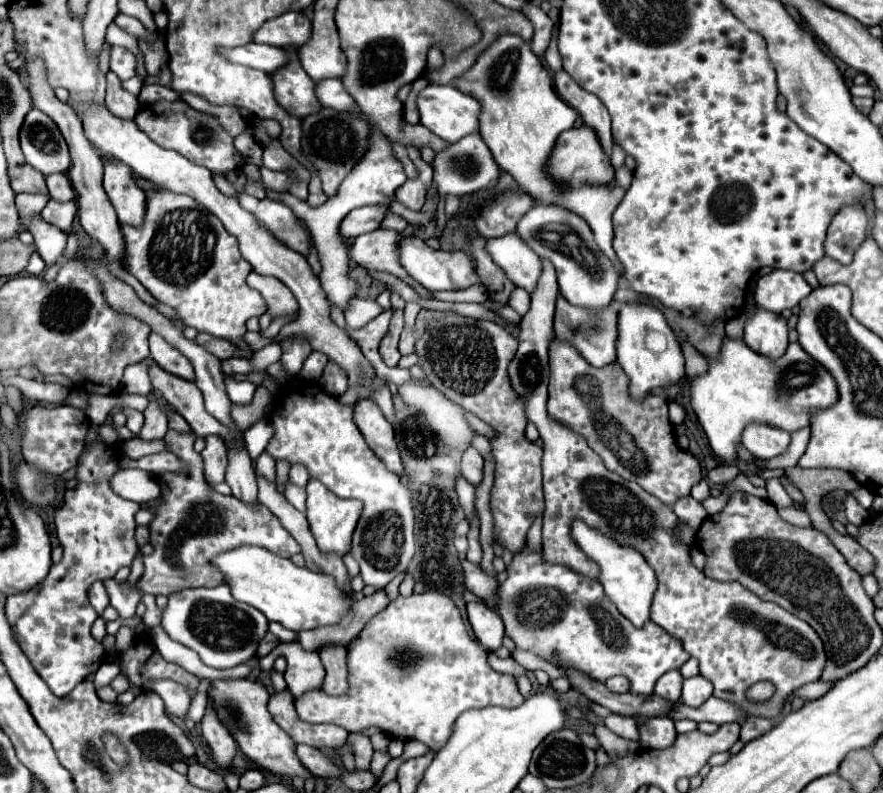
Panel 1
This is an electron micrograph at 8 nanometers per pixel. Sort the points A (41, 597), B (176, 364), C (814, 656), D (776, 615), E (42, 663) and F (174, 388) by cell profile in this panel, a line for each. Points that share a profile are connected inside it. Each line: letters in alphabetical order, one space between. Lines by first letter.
A E
B
C D
F

